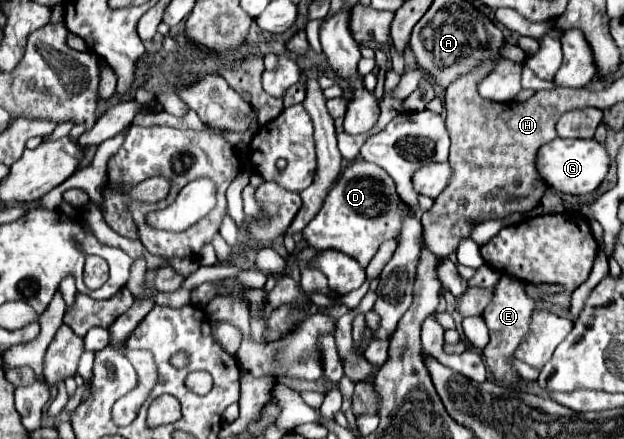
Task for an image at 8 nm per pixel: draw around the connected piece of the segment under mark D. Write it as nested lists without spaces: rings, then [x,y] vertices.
[[[356,160],[340,174],[332,190],[328,192],[324,206],[314,216],[314,220],[302,230],[308,244],[316,248],[332,248],[346,252],[360,262],[362,268],[370,264],[380,244],[386,240],[396,240],[402,232],[404,218],[412,218],[416,212],[402,206],[396,192],[394,180],[378,164]]]

